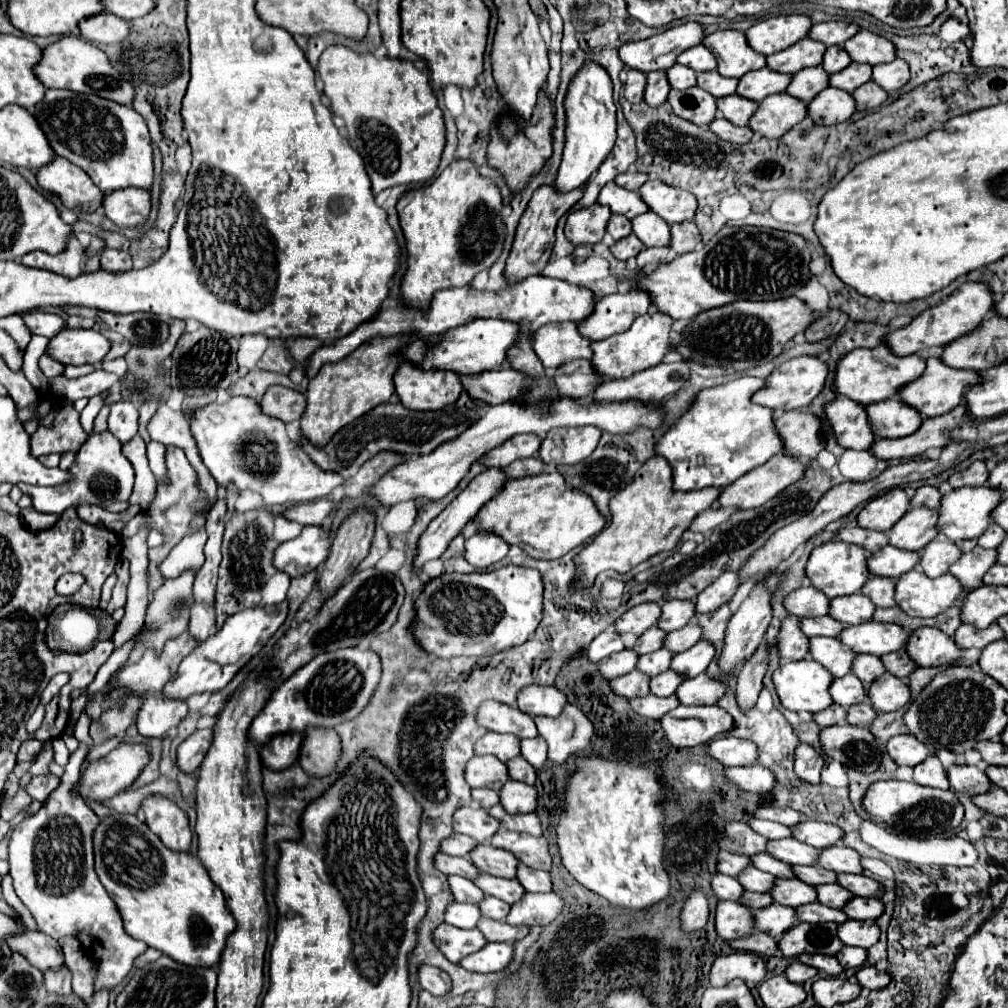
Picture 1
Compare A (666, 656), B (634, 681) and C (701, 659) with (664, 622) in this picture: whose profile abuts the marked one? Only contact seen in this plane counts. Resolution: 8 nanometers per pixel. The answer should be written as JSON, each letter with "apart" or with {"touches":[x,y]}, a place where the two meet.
{"A":"apart","B":"apart","C":"apart"}

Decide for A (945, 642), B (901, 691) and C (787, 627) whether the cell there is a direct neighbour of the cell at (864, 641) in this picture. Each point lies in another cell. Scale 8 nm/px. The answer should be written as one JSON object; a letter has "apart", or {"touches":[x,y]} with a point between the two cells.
{"A":{"touches":[908,639]},"B":"apart","C":"apart"}

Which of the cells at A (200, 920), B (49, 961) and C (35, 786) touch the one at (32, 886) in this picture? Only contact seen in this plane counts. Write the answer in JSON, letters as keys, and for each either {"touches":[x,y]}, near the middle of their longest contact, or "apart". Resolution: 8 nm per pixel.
{"A":{"touches":[108,892]},"B":{"touches":[48,935]},"C":{"touches":[53,789]}}

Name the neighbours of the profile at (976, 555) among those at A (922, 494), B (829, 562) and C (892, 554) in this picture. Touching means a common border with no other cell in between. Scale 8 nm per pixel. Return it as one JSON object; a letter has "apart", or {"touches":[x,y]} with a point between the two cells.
{"A":"apart","B":"apart","C":"apart"}

